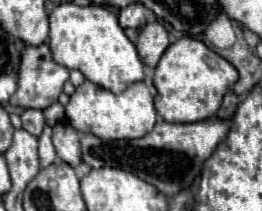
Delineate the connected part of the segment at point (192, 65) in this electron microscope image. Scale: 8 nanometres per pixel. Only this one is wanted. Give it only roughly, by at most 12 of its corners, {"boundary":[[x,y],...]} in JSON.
{"boundary":[[181,37],[155,67],[169,123],[213,117],[237,69]]}

